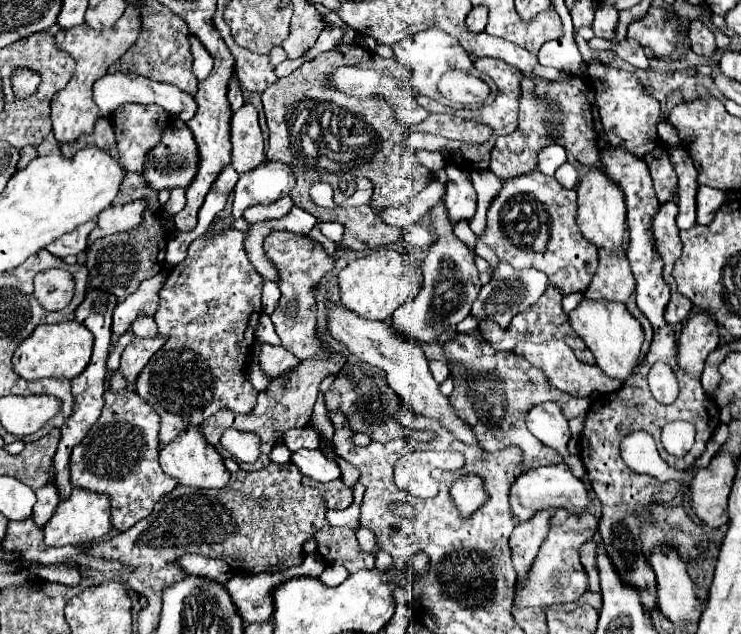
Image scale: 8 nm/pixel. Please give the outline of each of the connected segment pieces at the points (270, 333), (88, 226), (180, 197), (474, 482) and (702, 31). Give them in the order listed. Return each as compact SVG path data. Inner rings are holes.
M259 321L259 327L255 329L255 339L259 343L281 343L279 335L275 333L275 327L271 321Z
M87 221L85 225L79 225L77 229L73 229L73 233L65 233L65 237L59 237L57 241L53 241L53 245L49 245L47 251L57 257L79 255L85 249L87 237L95 229L95 225L97 225L97 221Z
M175 187L173 191L171 191L171 197L169 197L169 201L163 205L163 209L169 213L179 213L181 209L183 209L183 205L185 205L185 191L183 189L179 189L179 187Z
M463 477L459 479L453 487L451 487L455 505L459 507L461 515L469 515L473 513L473 509L479 509L479 505L487 499L487 495L483 493L481 487L481 479L479 477Z
M693 21L693 27L689 27L689 41L691 49L697 55L713 55L713 51L717 49L713 33L701 21Z

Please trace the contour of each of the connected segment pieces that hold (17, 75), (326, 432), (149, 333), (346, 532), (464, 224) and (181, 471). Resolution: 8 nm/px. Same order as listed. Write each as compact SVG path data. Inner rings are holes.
M15 69L11 75L11 85L13 85L13 93L19 99L27 99L29 95L33 95L41 83L41 77L37 77L35 71L31 69Z
M318 393L311 418L314 425L318 428L320 434L327 439L332 440L334 436L334 427L327 417L323 393Z
M139 317L139 319L133 323L131 331L133 331L135 335L147 337L147 339L153 339L153 337L157 337L157 325L155 325L153 317Z
M329 527L323 529L317 537L319 553L325 557L327 563L343 565L349 573L357 573L361 569L373 569L375 557L361 551L355 531L347 527Z
M459 221L459 223L453 227L453 233L455 233L471 251L475 251L475 235L473 235L473 231L469 229L469 221Z
M189 427L177 441L171 441L159 451L159 463L163 471L179 481L185 487L199 487L199 489L221 489L229 481L229 473L223 467L223 459L219 453L201 437L199 427Z

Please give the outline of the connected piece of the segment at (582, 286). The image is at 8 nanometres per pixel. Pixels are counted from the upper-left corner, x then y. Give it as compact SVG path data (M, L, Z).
M527 173L515 179L503 181L499 195L493 199L487 211L487 227L481 233L481 239L495 255L513 265L513 269L537 269L543 271L549 279L549 285L557 287L561 295L585 293L591 285L591 279L599 267L599 253L593 243L589 243L577 227L577 193L573 189L563 189L555 177L543 173Z

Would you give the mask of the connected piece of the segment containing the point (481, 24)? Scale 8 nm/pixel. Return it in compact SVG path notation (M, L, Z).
M473 7L471 13L467 15L467 29L471 33L481 33L487 25L487 13L485 7Z

